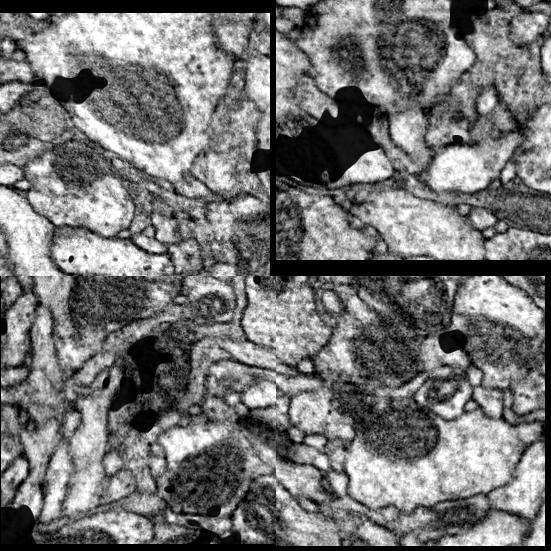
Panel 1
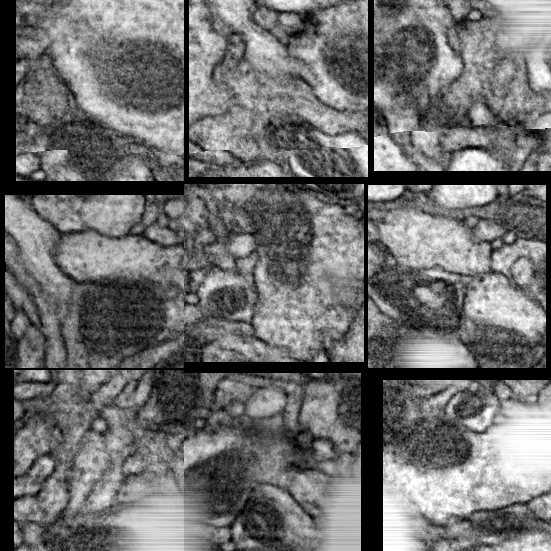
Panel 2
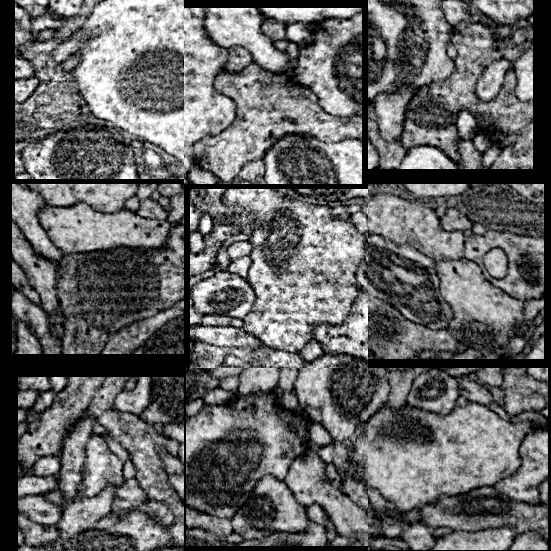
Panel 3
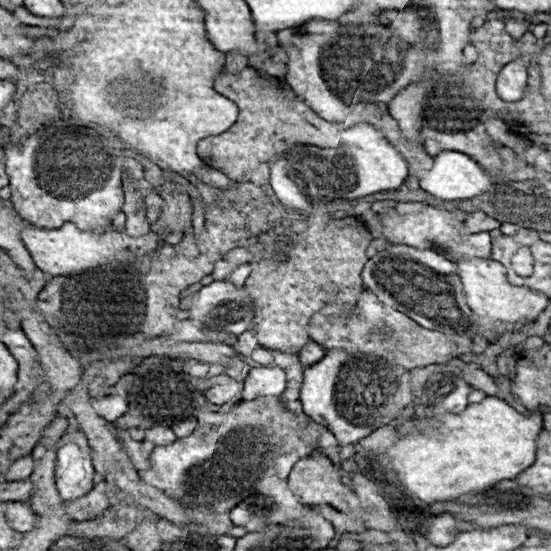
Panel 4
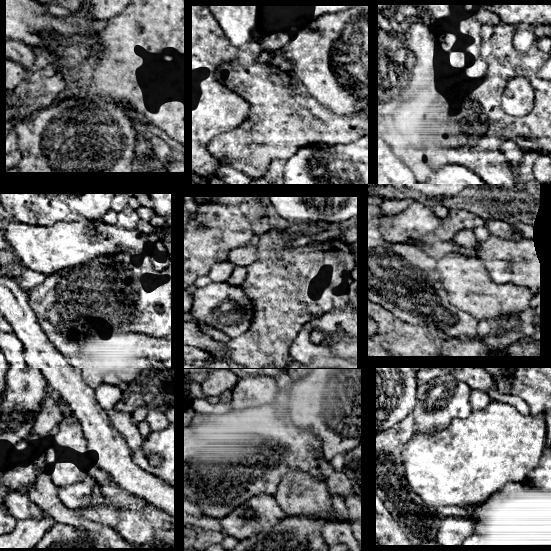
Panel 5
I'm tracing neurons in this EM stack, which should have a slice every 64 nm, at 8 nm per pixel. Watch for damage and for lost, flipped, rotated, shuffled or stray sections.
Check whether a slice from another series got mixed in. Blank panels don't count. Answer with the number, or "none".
none

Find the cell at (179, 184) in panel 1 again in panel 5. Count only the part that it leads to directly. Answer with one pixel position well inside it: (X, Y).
(234, 179)

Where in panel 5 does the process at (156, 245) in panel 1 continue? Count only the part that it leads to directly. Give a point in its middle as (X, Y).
(128, 219)

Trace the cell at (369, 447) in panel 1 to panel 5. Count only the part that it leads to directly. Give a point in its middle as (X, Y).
(474, 459)

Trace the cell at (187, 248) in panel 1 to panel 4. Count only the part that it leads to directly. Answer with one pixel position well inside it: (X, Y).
(178, 207)

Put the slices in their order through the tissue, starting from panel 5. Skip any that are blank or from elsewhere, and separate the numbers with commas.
5, 4, 3, 2, 1

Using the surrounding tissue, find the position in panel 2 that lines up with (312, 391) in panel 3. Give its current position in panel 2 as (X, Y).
(317, 414)

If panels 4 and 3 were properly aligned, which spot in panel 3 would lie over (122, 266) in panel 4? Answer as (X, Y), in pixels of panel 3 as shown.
(135, 244)

